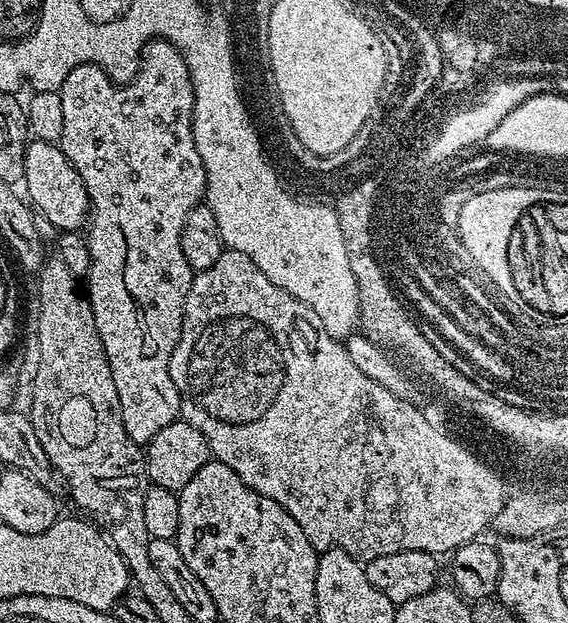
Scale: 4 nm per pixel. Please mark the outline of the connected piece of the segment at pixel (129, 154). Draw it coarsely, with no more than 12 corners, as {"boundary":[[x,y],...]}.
{"boundary":[[154,40],[131,81],[59,91],[89,197],[87,297],[144,447],[170,358],[202,205],[193,85]]}

